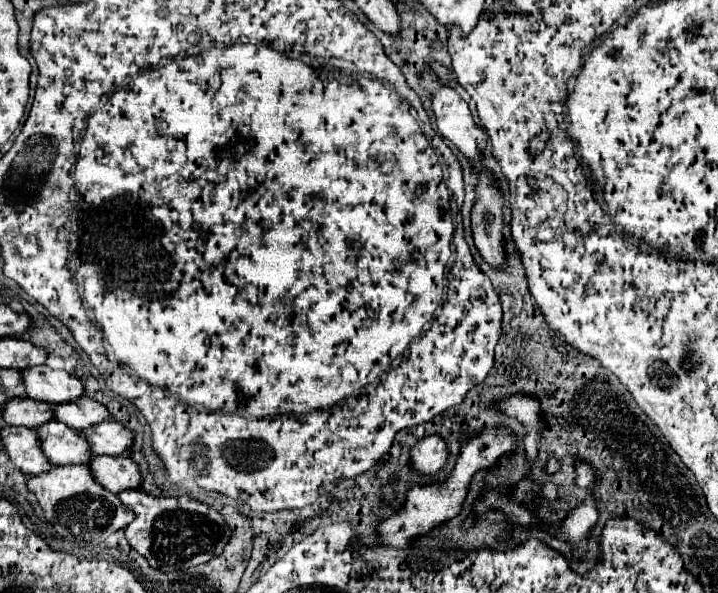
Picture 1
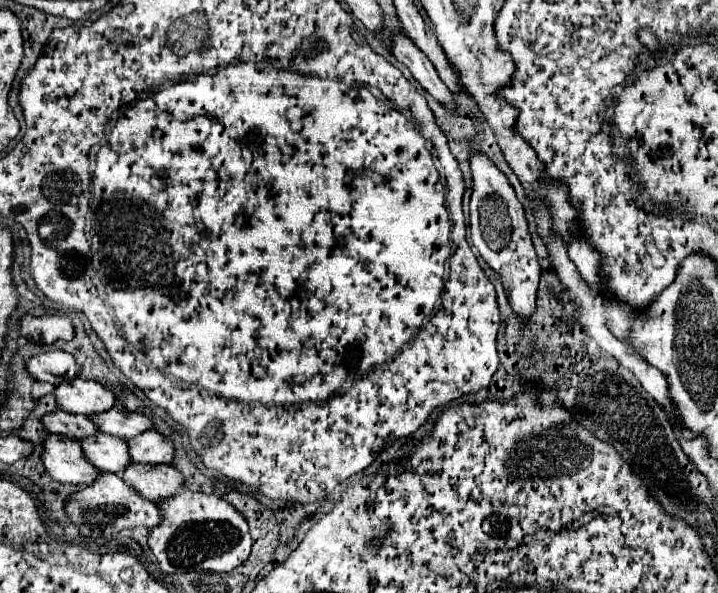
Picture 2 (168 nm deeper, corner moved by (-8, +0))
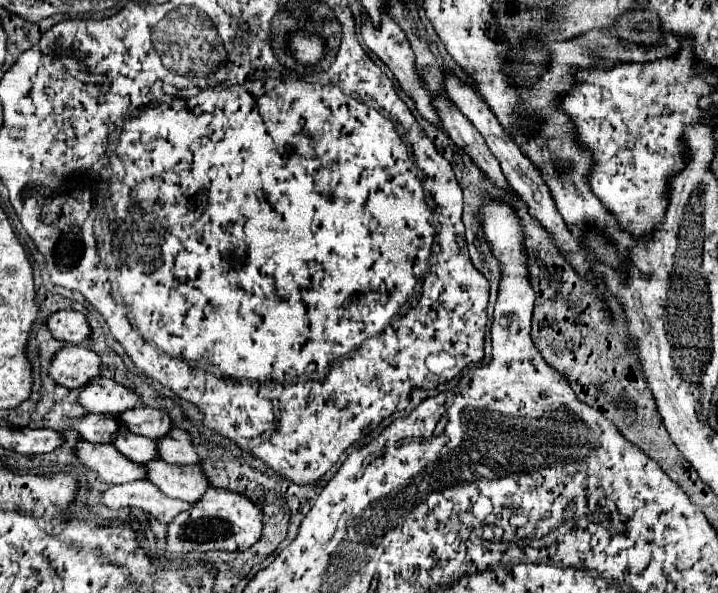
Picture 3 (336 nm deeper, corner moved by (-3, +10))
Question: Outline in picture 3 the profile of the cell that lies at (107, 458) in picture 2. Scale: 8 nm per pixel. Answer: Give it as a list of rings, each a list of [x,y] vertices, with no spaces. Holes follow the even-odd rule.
[[[124,431],[114,445],[122,455],[126,455],[128,459],[132,459],[136,463],[142,463],[142,465],[152,461],[152,459],[160,459],[154,439],[148,439],[148,437],[142,437],[142,435],[134,435],[130,431]]]

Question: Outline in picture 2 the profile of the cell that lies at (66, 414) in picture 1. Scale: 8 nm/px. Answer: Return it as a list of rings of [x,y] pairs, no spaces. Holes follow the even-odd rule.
[[[111,407],[111,411],[103,411],[103,415],[91,415],[95,427],[107,435],[117,435],[121,439],[131,439],[153,427],[151,419],[141,413],[131,413],[125,407]]]

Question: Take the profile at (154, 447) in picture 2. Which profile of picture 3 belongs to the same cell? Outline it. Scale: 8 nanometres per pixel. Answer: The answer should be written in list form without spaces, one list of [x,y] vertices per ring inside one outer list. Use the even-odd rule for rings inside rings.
[[[172,429],[166,437],[156,439],[160,457],[170,465],[200,465],[200,455],[194,449],[190,433],[184,429]]]

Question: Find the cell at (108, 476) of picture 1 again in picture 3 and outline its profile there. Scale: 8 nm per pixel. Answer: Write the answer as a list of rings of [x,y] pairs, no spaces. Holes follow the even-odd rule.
[[[150,461],[146,465],[148,479],[168,497],[172,499],[182,499],[188,503],[196,503],[202,499],[202,493],[210,487],[208,475],[194,465],[188,467],[178,467],[178,465],[168,465],[166,461]]]

